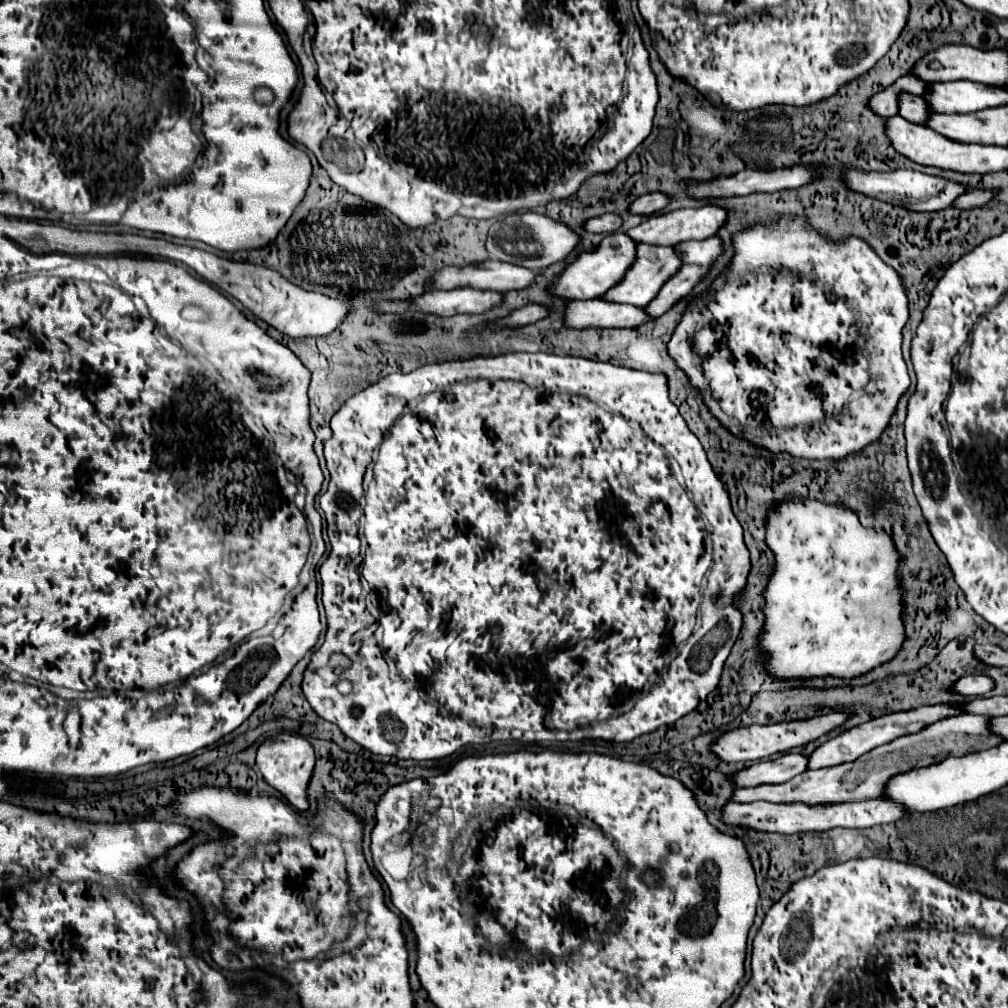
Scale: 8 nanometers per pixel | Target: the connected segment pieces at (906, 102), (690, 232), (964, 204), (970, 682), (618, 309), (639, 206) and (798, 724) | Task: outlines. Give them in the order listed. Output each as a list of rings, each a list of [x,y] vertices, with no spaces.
[[[901,92],[901,104],[899,104],[899,116],[903,116],[909,122],[923,124],[929,116],[929,108],[921,96],[911,96],[907,92]]]
[[[705,204],[701,208],[695,208],[695,210],[675,210],[675,212],[669,212],[669,214],[659,214],[659,216],[651,216],[649,220],[641,222],[639,226],[631,228],[627,234],[631,236],[633,242],[637,244],[653,244],[653,246],[675,246],[679,242],[685,242],[685,240],[705,240],[709,236],[713,236],[721,224],[725,224],[727,220],[727,212],[719,206],[713,206],[713,204]]]
[[[967,190],[965,194],[961,194],[955,202],[953,202],[953,208],[959,208],[959,210],[969,210],[969,208],[979,208],[983,204],[987,204],[991,198],[991,192],[987,194],[985,190]]]
[[[967,674],[955,680],[951,686],[951,692],[961,694],[961,696],[981,696],[989,690],[993,690],[993,680],[981,674]]]
[[[571,300],[565,306],[563,326],[573,330],[585,328],[637,328],[651,320],[643,308],[595,300]]]
[[[653,192],[653,194],[643,194],[637,200],[633,200],[629,204],[629,212],[631,214],[641,214],[641,216],[651,216],[655,212],[659,212],[661,208],[665,208],[669,202],[669,198],[661,192]]]
[[[833,712],[827,716],[819,716],[819,718],[811,718],[811,720],[795,720],[795,722],[781,722],[781,724],[769,724],[769,726],[741,726],[741,728],[733,728],[727,730],[725,734],[721,734],[715,744],[711,746],[711,752],[721,760],[721,762],[755,762],[761,758],[769,758],[773,754],[785,752],[789,748],[807,744],[815,738],[819,738],[821,734],[833,730],[835,726],[843,724],[847,720],[845,714]]]

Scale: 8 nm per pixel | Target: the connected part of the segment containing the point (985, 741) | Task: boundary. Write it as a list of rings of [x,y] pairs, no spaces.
[[[959,714],[951,716],[949,720],[939,720],[937,724],[929,724],[929,728],[923,728],[921,732],[901,736],[885,746],[879,746],[865,756],[861,756],[855,762],[841,764],[835,768],[821,768],[821,770],[807,770],[801,776],[795,776],[789,782],[783,784],[761,784],[753,788],[739,788],[733,792],[731,802],[773,802],[773,804],[791,804],[791,802],[803,802],[809,806],[821,806],[821,804],[843,804],[849,800],[871,800],[881,794],[881,790],[887,784],[887,778],[907,772],[915,766],[929,766],[935,762],[945,760],[947,756],[965,756],[967,752],[987,750],[1003,740],[999,736],[993,736],[989,732],[989,718],[987,716],[969,716]]]

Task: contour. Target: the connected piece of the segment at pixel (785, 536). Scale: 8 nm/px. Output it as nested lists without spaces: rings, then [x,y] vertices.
[[[803,500],[803,502],[795,502],[795,504],[781,504],[777,510],[769,512],[767,518],[767,546],[773,550],[775,554],[775,570],[773,576],[769,580],[767,592],[765,592],[765,600],[767,604],[763,606],[765,612],[765,626],[763,626],[763,634],[761,634],[761,650],[765,650],[769,654],[769,664],[767,670],[771,676],[775,678],[809,678],[809,676],[841,676],[841,678],[853,678],[853,676],[861,676],[873,668],[877,668],[879,664],[891,660],[899,648],[901,642],[905,640],[905,630],[903,630],[903,602],[901,602],[901,588],[899,588],[899,580],[897,580],[897,564],[899,564],[899,554],[893,548],[893,540],[891,536],[879,528],[879,526],[861,526],[857,520],[857,514],[845,506],[829,506],[817,500]]]

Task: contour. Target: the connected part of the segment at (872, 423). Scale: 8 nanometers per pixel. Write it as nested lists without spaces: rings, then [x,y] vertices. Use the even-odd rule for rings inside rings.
[[[781,214],[779,220],[769,220],[767,224],[753,224],[753,226],[747,226],[747,230],[735,232],[733,234],[733,250],[735,250],[733,268],[729,270],[727,278],[725,278],[725,284],[719,290],[707,292],[697,302],[699,304],[699,312],[701,312],[699,330],[697,330],[697,316],[691,314],[691,310],[685,310],[681,320],[679,320],[679,324],[675,326],[675,330],[671,334],[671,340],[667,342],[669,356],[687,374],[689,382],[693,384],[693,388],[697,388],[705,396],[704,403],[710,412],[718,420],[717,412],[723,412],[727,416],[727,418],[723,418],[723,422],[729,424],[729,426],[741,428],[743,436],[747,436],[747,440],[755,442],[757,446],[767,448],[773,454],[785,452],[785,454],[793,456],[793,458],[841,460],[841,458],[845,458],[849,454],[861,452],[865,446],[869,446],[871,442],[879,440],[881,432],[889,426],[889,420],[891,420],[893,412],[897,410],[899,398],[907,392],[907,388],[911,384],[909,374],[907,374],[907,364],[905,364],[903,354],[901,354],[903,328],[905,328],[905,324],[909,320],[909,300],[905,296],[905,286],[901,282],[901,276],[891,266],[887,266],[877,256],[877,252],[873,252],[873,248],[865,240],[861,240],[857,236],[849,236],[843,242],[833,242],[833,240],[825,238],[819,230],[815,230],[807,222],[807,218],[793,216],[793,214]],[[861,334],[863,336],[867,334],[867,338],[865,338],[867,342],[863,342],[863,344],[859,344],[859,336]],[[863,348],[869,350],[869,356],[863,354],[865,352]],[[703,376],[709,380],[709,392],[711,394],[709,392],[705,394],[705,390],[703,390],[703,384],[707,384],[707,380]]]

